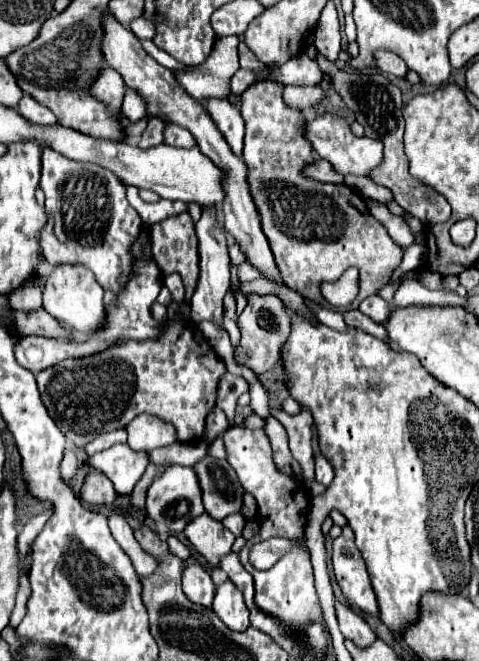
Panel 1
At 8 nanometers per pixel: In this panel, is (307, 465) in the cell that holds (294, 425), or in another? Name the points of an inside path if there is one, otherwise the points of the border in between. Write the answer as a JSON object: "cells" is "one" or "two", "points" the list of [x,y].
{"cells":"one","points":[[294,444]]}

